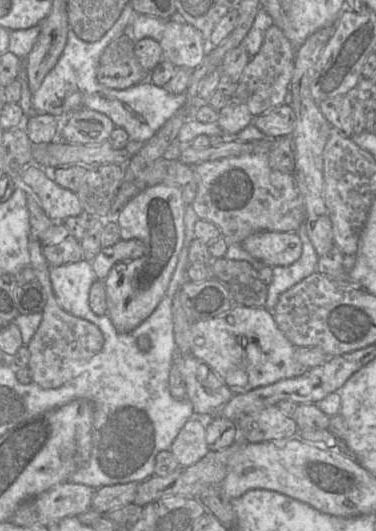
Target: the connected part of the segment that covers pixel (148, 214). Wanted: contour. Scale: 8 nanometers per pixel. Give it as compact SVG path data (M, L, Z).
M157 184L142 190L114 217L120 228L120 238L141 241L144 247L142 255L116 264L103 280L106 288L106 315L118 332L130 332L139 326L165 296L184 245L184 215L187 206L180 189Z

